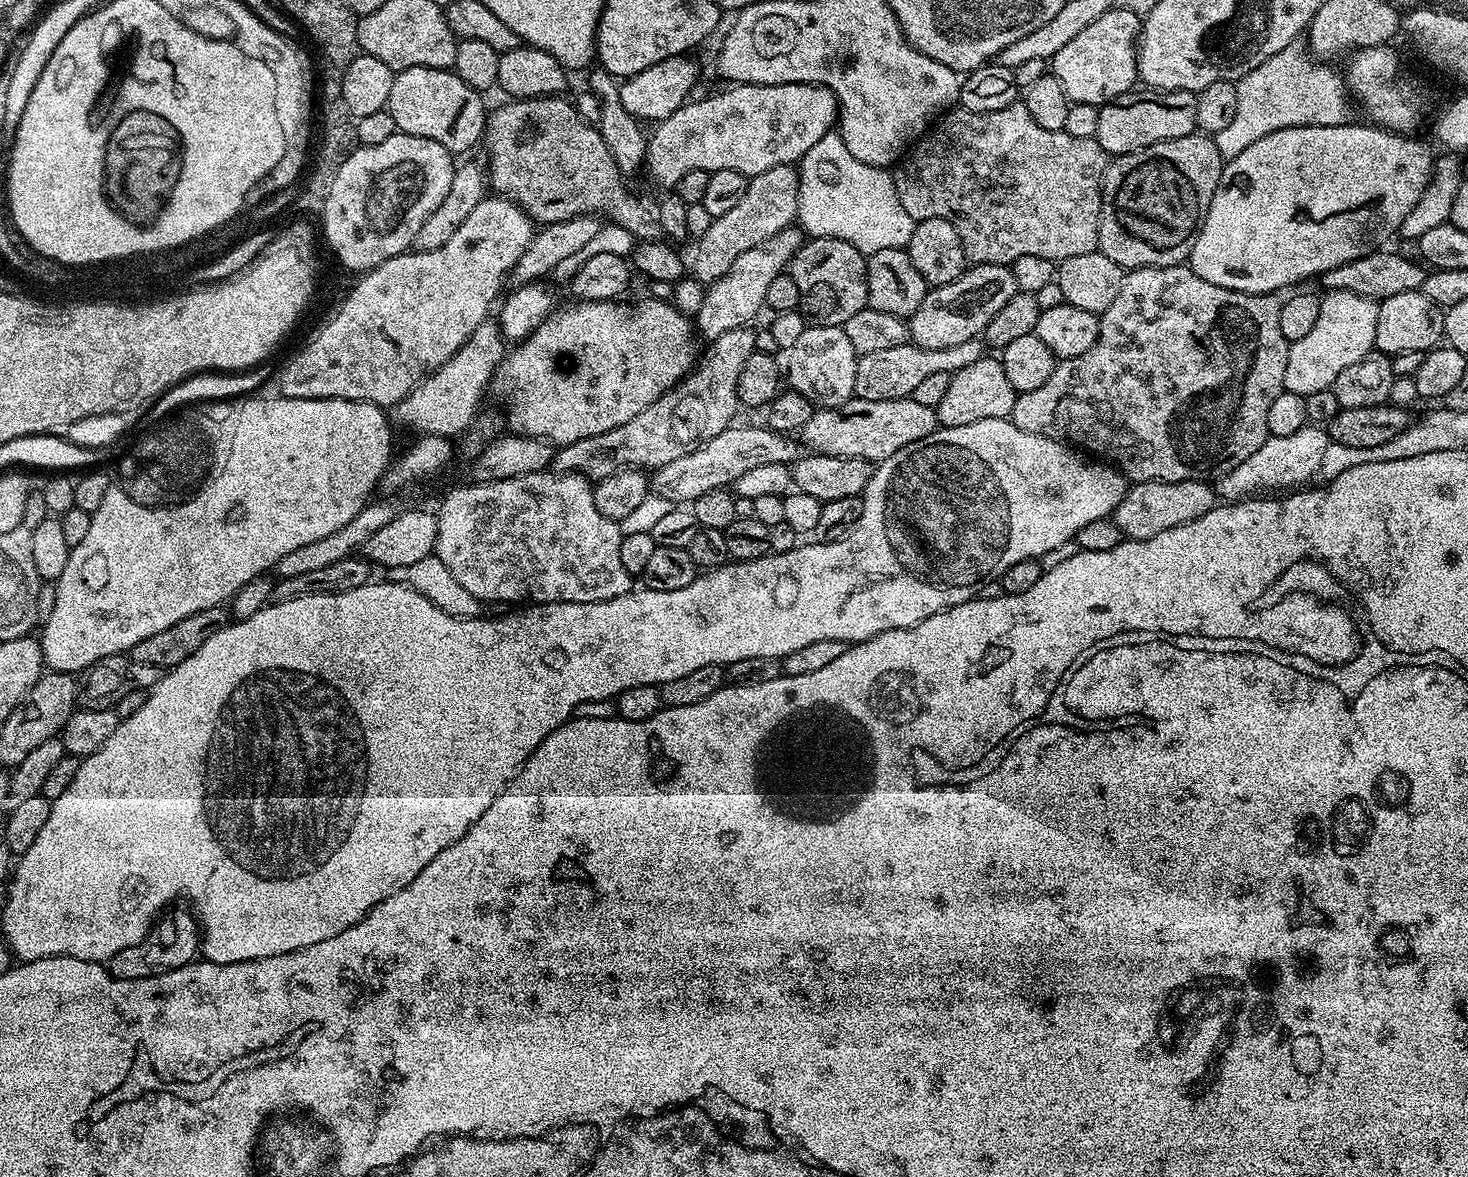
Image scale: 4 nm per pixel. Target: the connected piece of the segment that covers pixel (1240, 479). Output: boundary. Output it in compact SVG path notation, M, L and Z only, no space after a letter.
M1309 422L1302 430L1295 434L1282 434L1281 436L1269 436L1242 466L1234 466L1230 474L1219 477L1215 481L1214 491L1221 501L1235 502L1245 499L1249 494L1256 494L1259 488L1284 488L1280 490L1296 490L1307 485L1313 475L1319 473L1322 466L1326 446L1330 443L1328 433L1323 427Z

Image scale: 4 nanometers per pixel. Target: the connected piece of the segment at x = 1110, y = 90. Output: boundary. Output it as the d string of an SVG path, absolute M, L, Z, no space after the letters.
M1113 6L1098 22L1090 22L1086 30L1066 42L1050 61L1050 72L1062 82L1069 101L1074 104L1109 104L1123 92L1133 91L1138 80L1138 41L1141 17L1123 6Z

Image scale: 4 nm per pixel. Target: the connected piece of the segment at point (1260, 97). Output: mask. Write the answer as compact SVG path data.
M1297 38L1290 42L1290 46L1286 46L1286 50L1278 50L1278 54L1266 58L1262 66L1254 66L1250 74L1235 81L1238 111L1226 127L1214 134L1218 150L1224 155L1225 161L1238 158L1242 150L1254 146L1258 138L1274 134L1274 130L1286 130L1290 126L1342 126L1349 123L1351 116L1348 115L1353 108L1350 89L1341 73L1339 76L1328 67L1332 66L1317 62L1307 43Z

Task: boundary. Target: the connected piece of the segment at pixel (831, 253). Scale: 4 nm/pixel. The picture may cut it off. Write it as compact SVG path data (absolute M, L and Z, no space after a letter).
M814 236L805 239L790 261L790 275L798 282L802 312L813 325L843 326L858 310L868 307L868 262L865 253L858 251L842 238Z

